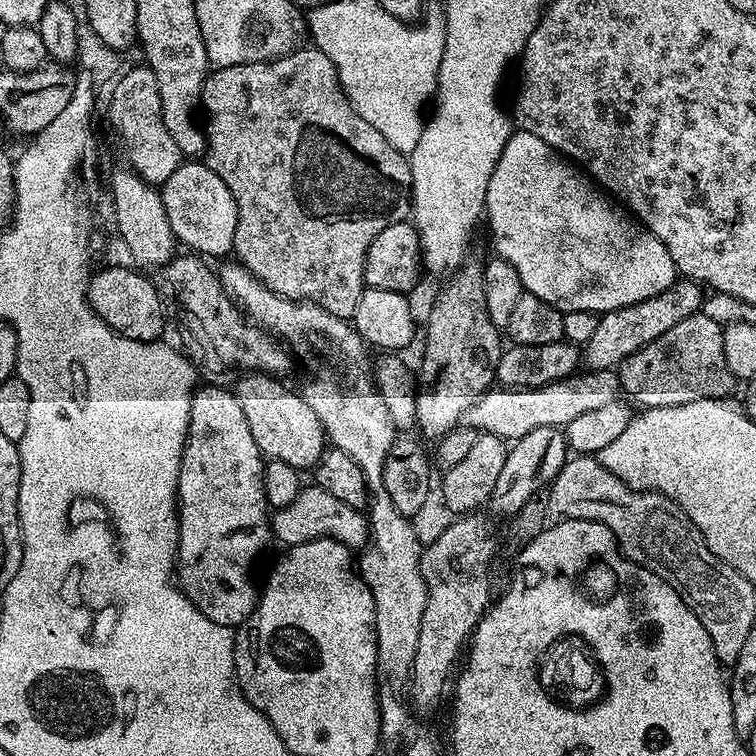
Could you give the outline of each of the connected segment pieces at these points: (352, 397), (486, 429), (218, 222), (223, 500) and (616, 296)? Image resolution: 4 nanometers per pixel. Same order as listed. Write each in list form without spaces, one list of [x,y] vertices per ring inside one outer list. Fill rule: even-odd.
[[[239,262],[231,263],[218,268],[224,292],[251,323],[287,345],[291,355],[299,363],[300,360],[304,363],[305,370],[312,375],[312,380],[306,381],[302,387],[304,401],[314,414],[318,414],[318,422],[322,422],[331,447],[354,458],[364,471],[372,512],[367,513],[370,539],[359,553],[358,571],[374,598],[380,731],[385,741],[396,740],[408,728],[410,708],[403,699],[399,700],[399,696],[408,687],[408,675],[412,673],[414,653],[418,650],[422,610],[426,610],[426,582],[420,569],[422,540],[420,544],[413,521],[394,510],[394,502],[390,502],[390,494],[386,494],[382,480],[386,454],[390,454],[390,446],[398,439],[398,430],[392,425],[384,399],[372,383],[369,349],[355,327],[322,306],[309,304],[306,300],[287,300],[274,294]]]
[[[610,368],[597,372],[584,370],[541,388],[496,386],[482,393],[468,407],[466,424],[467,427],[476,429],[477,433],[491,434],[505,442],[515,442],[530,434],[530,430],[538,430],[542,426],[563,429],[564,425],[574,422],[574,418],[589,410],[598,410],[598,406],[614,402],[621,392],[619,375]]]
[[[182,162],[170,178],[159,189],[162,198],[162,206],[166,206],[166,218],[170,218],[170,230],[185,249],[196,254],[203,254],[205,257],[229,255],[234,246],[234,230],[238,226],[238,210],[230,190],[226,190],[226,182],[214,174],[214,170],[208,168],[204,162]]]
[[[224,386],[202,388],[192,397],[188,437],[176,487],[180,541],[176,547],[174,576],[182,591],[200,607],[206,618],[210,618],[210,622],[235,629],[256,609],[258,588],[252,585],[252,563],[260,547],[270,540],[270,509],[264,489],[266,460],[260,455],[254,434],[250,434],[246,414],[242,414],[242,402],[238,402],[235,391]]]
[[[513,131],[511,138],[506,142],[506,146],[502,150],[502,158],[498,158],[498,166],[494,166],[494,174],[490,174],[490,186],[486,190],[484,206],[486,224],[488,220],[488,228],[492,231],[492,244],[496,247],[495,255],[501,260],[510,262],[510,266],[514,266],[514,270],[518,270],[518,278],[522,282],[525,292],[542,298],[542,302],[550,302],[550,306],[554,306],[559,312],[603,314],[610,310],[618,310],[622,306],[632,306],[646,298],[654,298],[658,294],[662,294],[678,279],[674,258],[670,258],[670,250],[666,250],[664,243],[654,233],[633,219],[627,211],[617,207],[575,163],[569,162],[555,148],[542,142],[542,138],[534,138],[534,134],[529,132]]]

